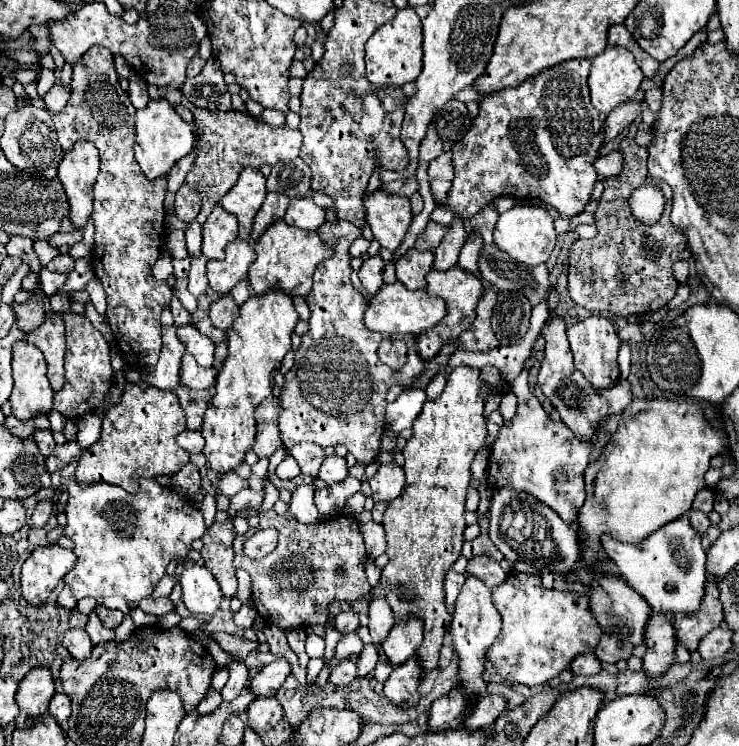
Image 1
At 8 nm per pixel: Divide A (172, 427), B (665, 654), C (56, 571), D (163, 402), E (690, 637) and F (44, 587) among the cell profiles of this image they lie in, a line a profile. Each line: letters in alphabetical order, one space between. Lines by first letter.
A D
B
C F
E

